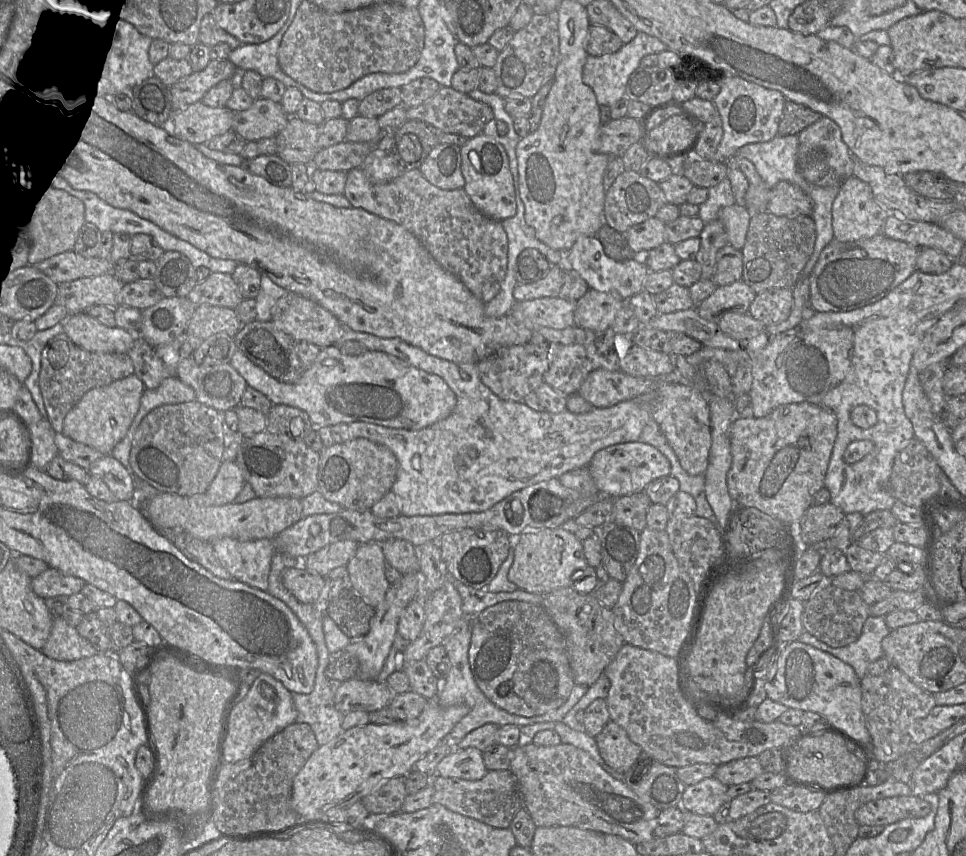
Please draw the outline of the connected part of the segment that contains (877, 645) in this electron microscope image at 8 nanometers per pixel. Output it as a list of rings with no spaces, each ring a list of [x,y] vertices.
[[[869,616],[864,622],[860,637],[847,646],[841,648],[830,647],[806,630],[800,634],[799,641],[828,652],[849,664],[853,667],[857,676],[862,679],[869,666],[884,656],[882,640],[889,632],[890,629],[884,617]]]

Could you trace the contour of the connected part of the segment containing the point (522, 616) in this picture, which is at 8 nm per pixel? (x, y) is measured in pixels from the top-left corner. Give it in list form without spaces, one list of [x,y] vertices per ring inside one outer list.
[[[508,600],[483,610],[472,623],[468,659],[479,689],[509,714],[530,718],[548,713],[563,705],[574,687],[564,637],[539,605]]]

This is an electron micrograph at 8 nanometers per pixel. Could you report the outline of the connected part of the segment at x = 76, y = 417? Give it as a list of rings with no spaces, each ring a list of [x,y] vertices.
[[[134,374],[87,391],[67,412],[59,432],[75,442],[90,446],[103,455],[110,455],[121,441],[140,407],[145,390],[143,382]]]

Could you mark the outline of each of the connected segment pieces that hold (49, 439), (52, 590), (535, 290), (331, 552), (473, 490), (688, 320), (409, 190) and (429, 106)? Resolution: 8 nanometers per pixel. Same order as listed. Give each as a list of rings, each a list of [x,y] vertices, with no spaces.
[[[42,416],[38,422],[26,425],[28,442],[28,465],[44,470],[52,459],[59,455],[54,442],[55,431],[49,421]]]
[[[48,567],[31,578],[33,591],[43,599],[79,593],[84,583],[86,583],[84,580],[75,576],[65,575],[52,567]]]
[[[552,265],[542,279],[525,285],[516,285],[513,291],[515,301],[527,301],[544,297],[558,297],[563,285],[564,265]]]
[[[353,540],[338,541],[308,555],[302,560],[302,565],[323,577],[337,567],[346,566],[355,555],[359,544]]]
[[[344,327],[340,341],[349,340],[362,343],[367,350],[391,354],[413,367],[441,377],[456,396],[455,408],[448,417],[421,430],[388,428],[366,422],[348,424],[350,439],[368,439],[386,446],[396,456],[398,469],[391,492],[399,504],[400,515],[412,517],[483,512],[516,491],[588,466],[593,455],[603,448],[636,441],[652,445],[668,459],[670,475],[678,480],[681,491],[697,497],[705,490],[704,474],[690,475],[681,467],[660,427],[651,418],[652,396],[641,395],[606,408],[593,407],[583,414],[574,414],[567,409],[560,413],[536,412],[522,401],[498,398],[480,380],[477,363],[454,363],[430,355],[400,338],[383,338]]]
[[[696,308],[657,314],[648,324],[654,329],[683,333],[700,342],[704,348],[738,350],[744,345],[724,334],[717,323],[700,317]]]
[[[355,168],[347,172],[343,196],[353,208],[361,208],[394,221],[410,231],[442,268],[457,277],[484,304],[492,300],[500,291],[507,271],[506,232],[501,222],[486,217],[473,205],[464,189],[440,189],[429,183],[419,169],[404,171],[387,183],[374,183],[367,178],[362,168]]]
[[[441,87],[430,100],[420,106],[406,109],[407,120],[420,120],[444,134],[459,135],[466,139],[481,134],[485,125],[493,118],[493,111],[488,105],[475,101],[468,94],[460,93],[452,87]]]

